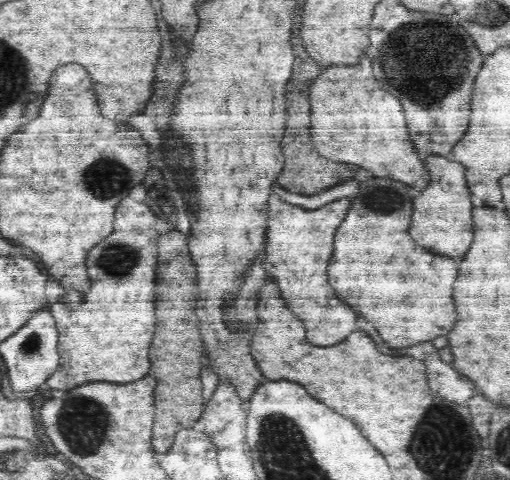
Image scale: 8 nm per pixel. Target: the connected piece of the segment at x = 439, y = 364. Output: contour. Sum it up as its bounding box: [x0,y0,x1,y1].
[410,343,476,403]

